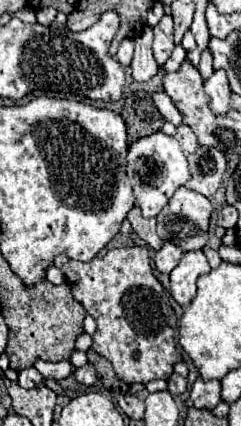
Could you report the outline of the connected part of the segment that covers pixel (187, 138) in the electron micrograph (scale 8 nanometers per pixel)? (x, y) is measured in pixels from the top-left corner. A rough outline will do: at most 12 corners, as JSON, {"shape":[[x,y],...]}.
{"shape":[[186,124],[178,126],[178,142],[184,154],[198,148],[196,134]]}

